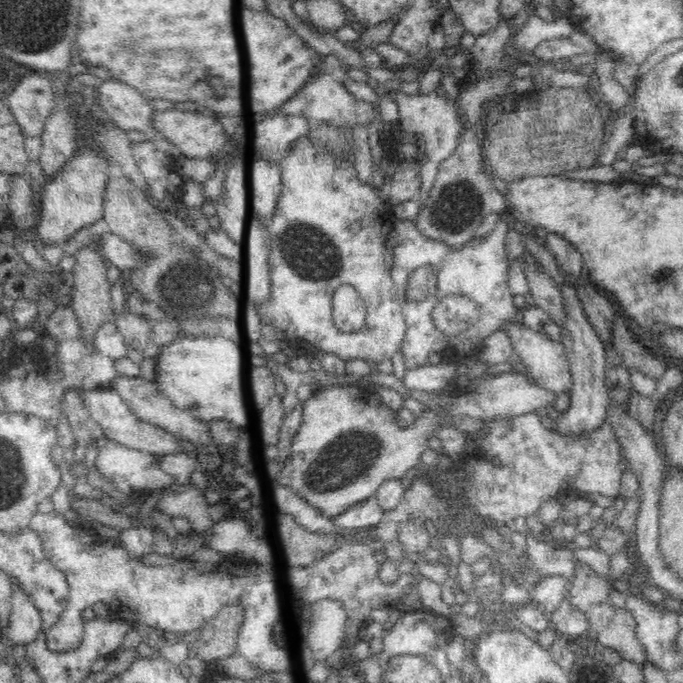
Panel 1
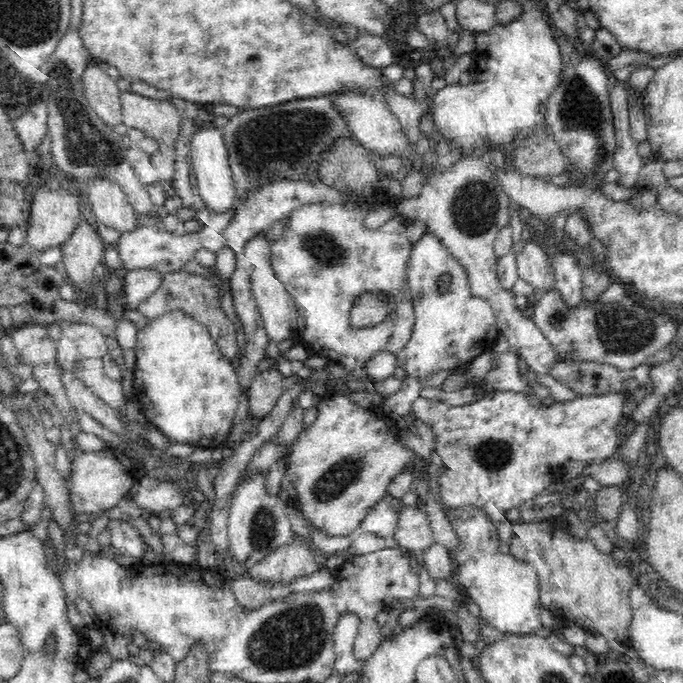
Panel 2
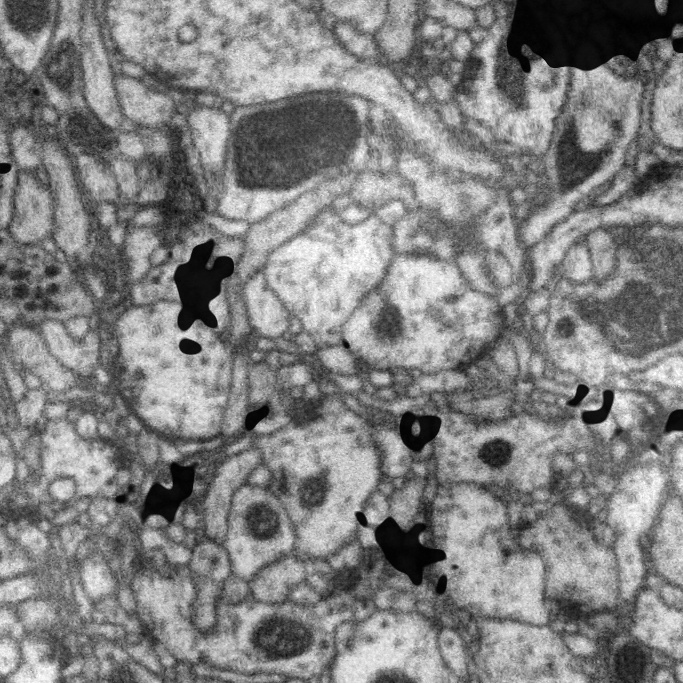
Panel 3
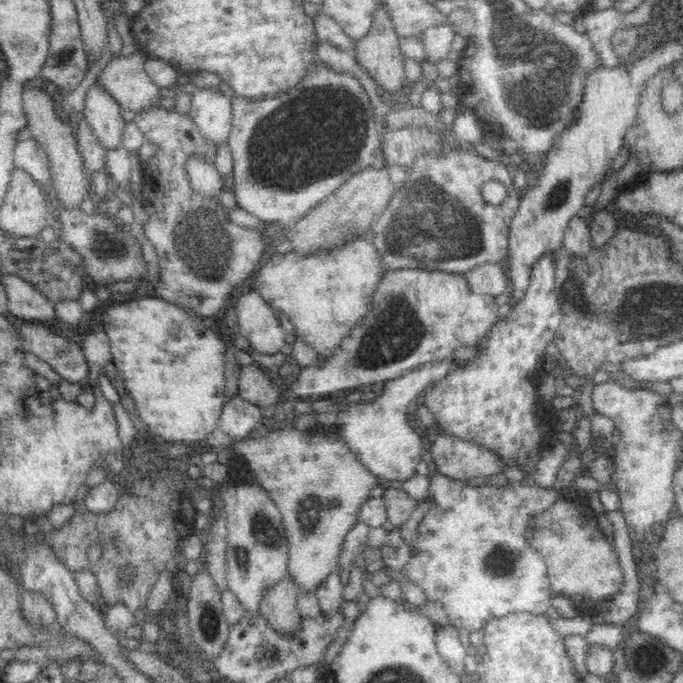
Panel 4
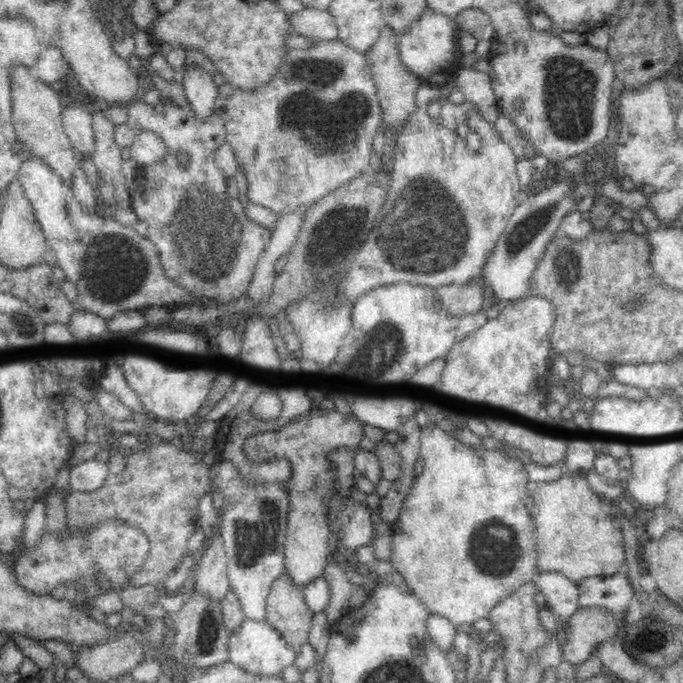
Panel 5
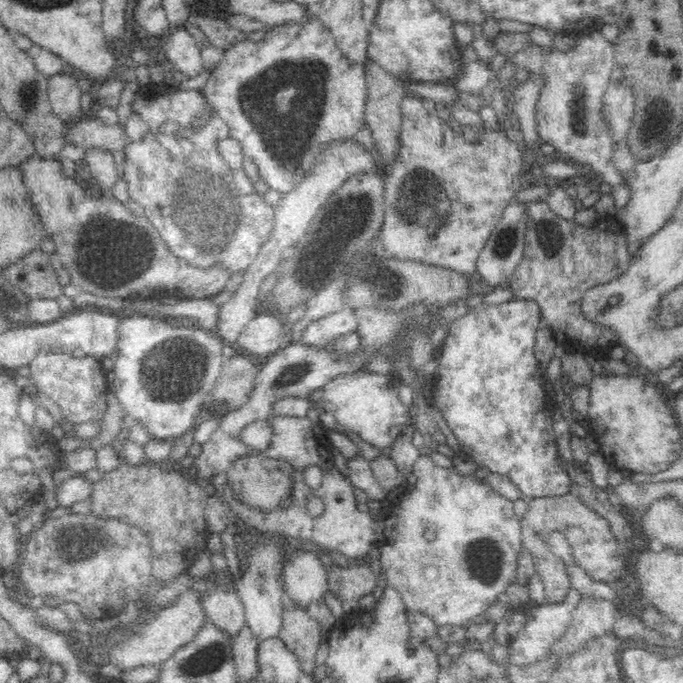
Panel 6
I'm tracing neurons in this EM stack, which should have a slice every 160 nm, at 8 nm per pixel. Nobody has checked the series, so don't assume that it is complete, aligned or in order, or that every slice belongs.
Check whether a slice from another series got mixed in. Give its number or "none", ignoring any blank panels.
none

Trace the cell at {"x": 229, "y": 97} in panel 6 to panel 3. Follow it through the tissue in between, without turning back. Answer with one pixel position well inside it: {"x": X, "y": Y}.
{"x": 277, "y": 151}

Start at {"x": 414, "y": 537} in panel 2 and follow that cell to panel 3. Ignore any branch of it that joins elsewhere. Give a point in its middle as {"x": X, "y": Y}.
{"x": 406, "y": 502}

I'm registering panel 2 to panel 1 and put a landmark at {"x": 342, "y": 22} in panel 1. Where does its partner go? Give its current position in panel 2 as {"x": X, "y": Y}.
{"x": 352, "y": 14}

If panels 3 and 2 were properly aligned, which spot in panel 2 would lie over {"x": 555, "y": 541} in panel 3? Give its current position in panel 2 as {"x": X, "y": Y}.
{"x": 546, "y": 537}

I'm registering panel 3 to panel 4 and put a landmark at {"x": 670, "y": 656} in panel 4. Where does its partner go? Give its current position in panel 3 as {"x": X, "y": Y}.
{"x": 662, "y": 652}

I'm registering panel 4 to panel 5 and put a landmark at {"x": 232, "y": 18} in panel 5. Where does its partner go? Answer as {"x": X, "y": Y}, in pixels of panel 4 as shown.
{"x": 241, "y": 12}

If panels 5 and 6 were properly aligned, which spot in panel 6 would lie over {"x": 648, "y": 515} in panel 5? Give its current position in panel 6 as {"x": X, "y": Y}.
{"x": 639, "y": 529}

